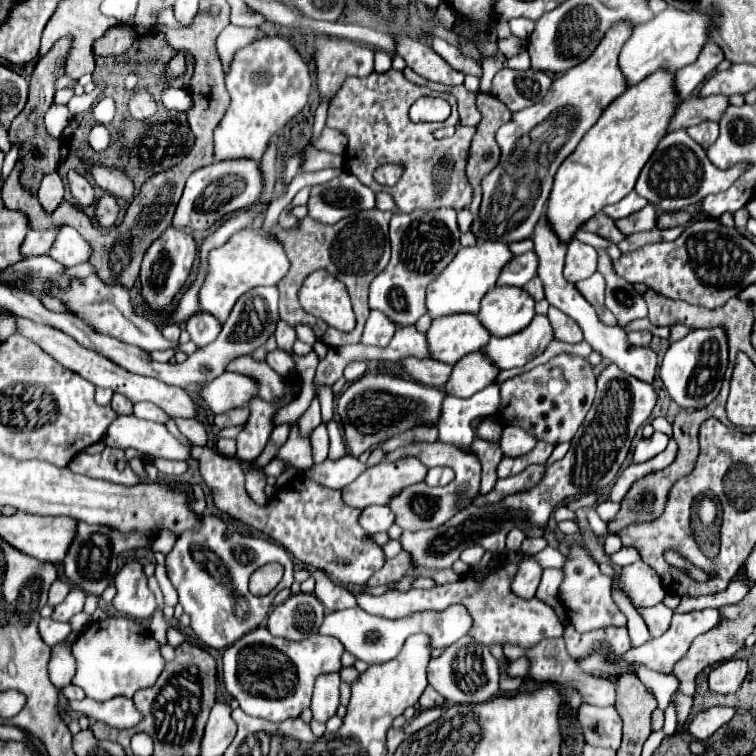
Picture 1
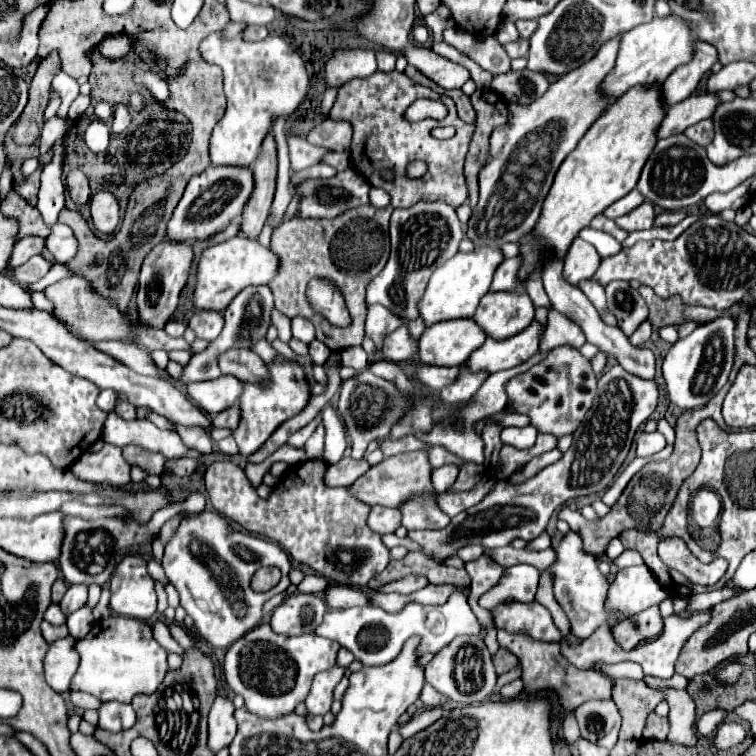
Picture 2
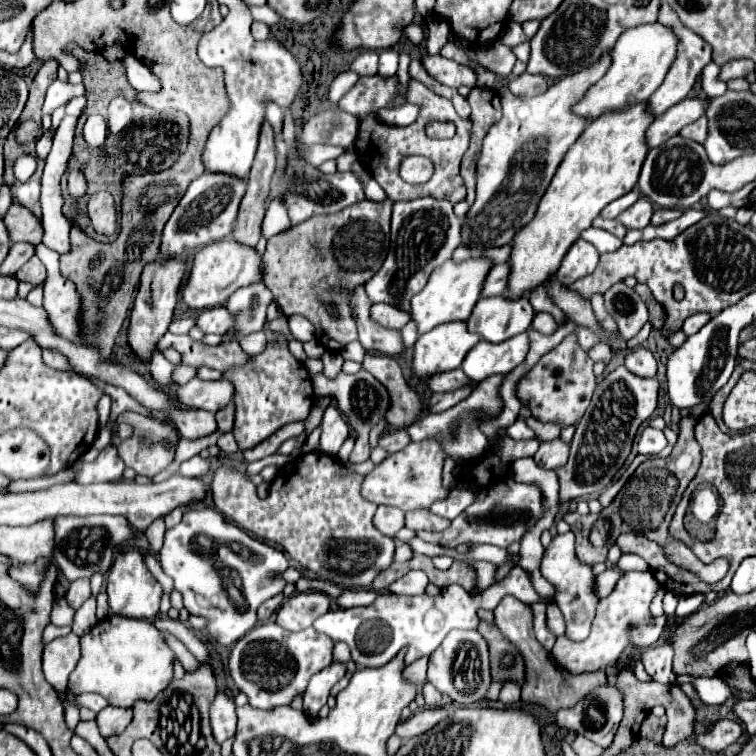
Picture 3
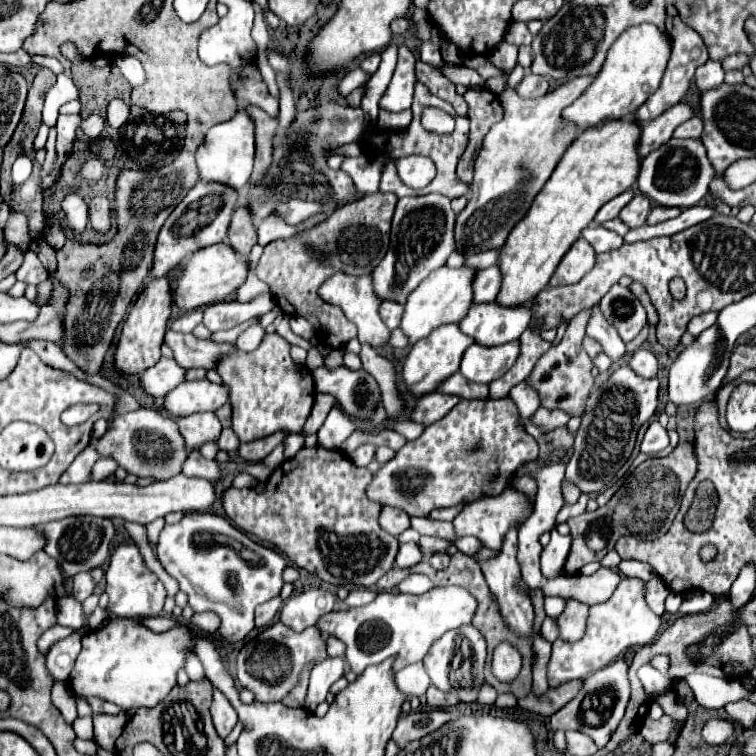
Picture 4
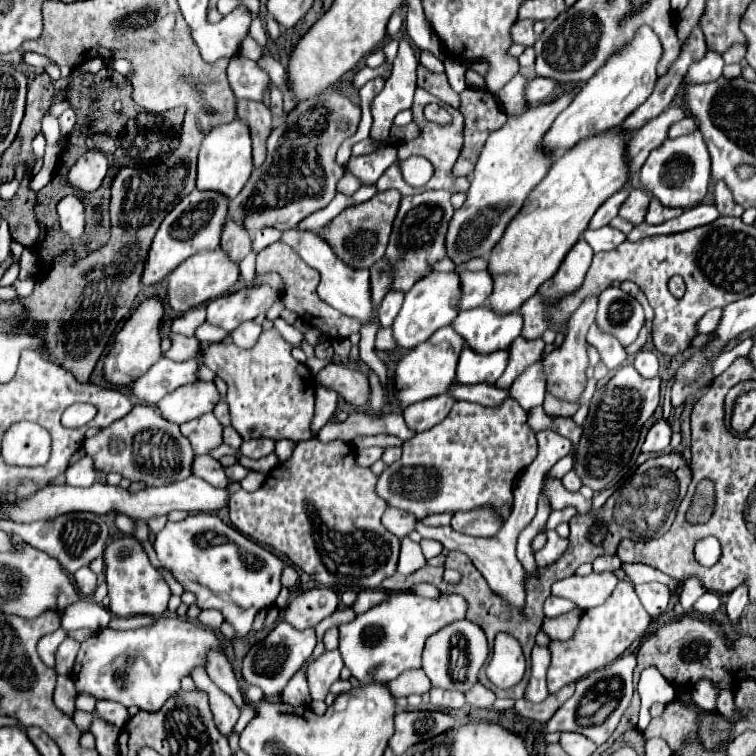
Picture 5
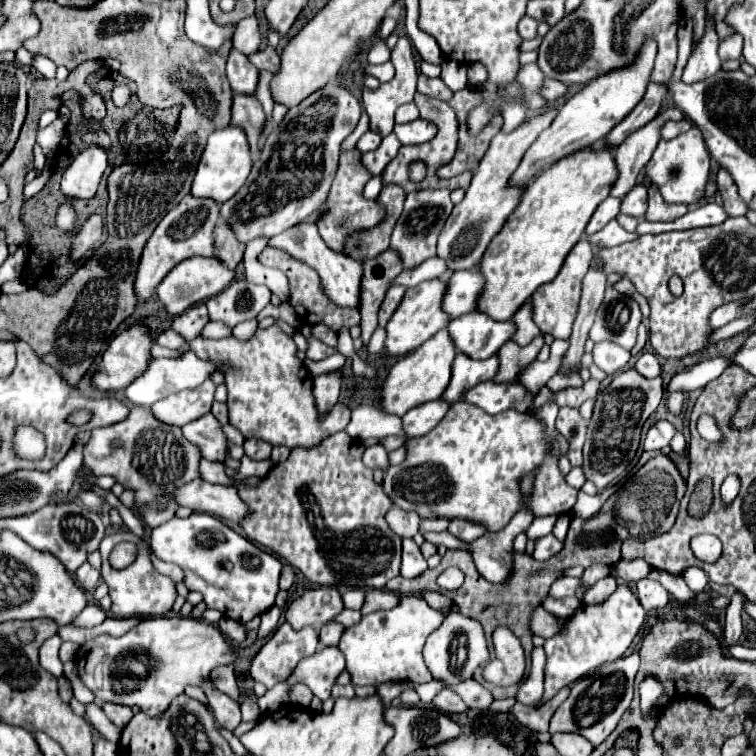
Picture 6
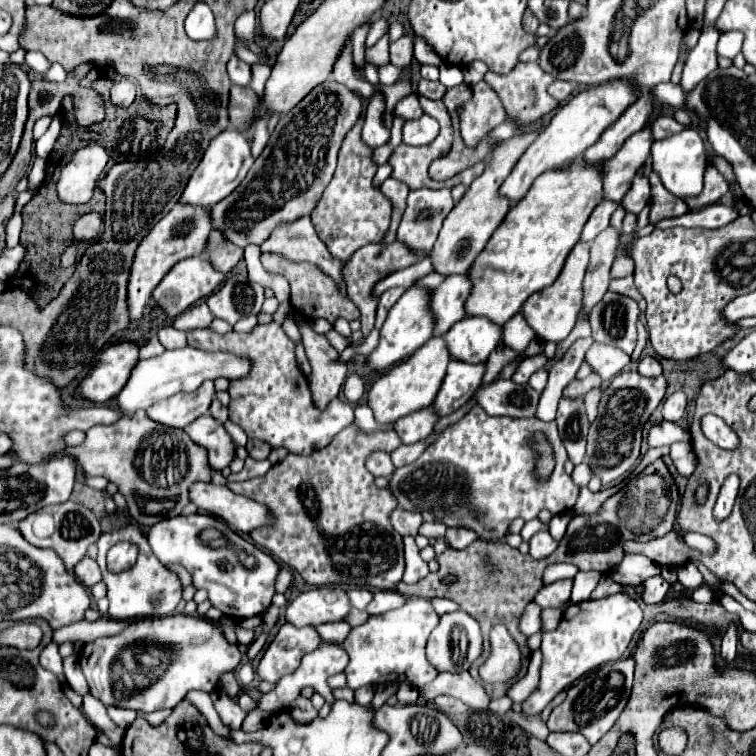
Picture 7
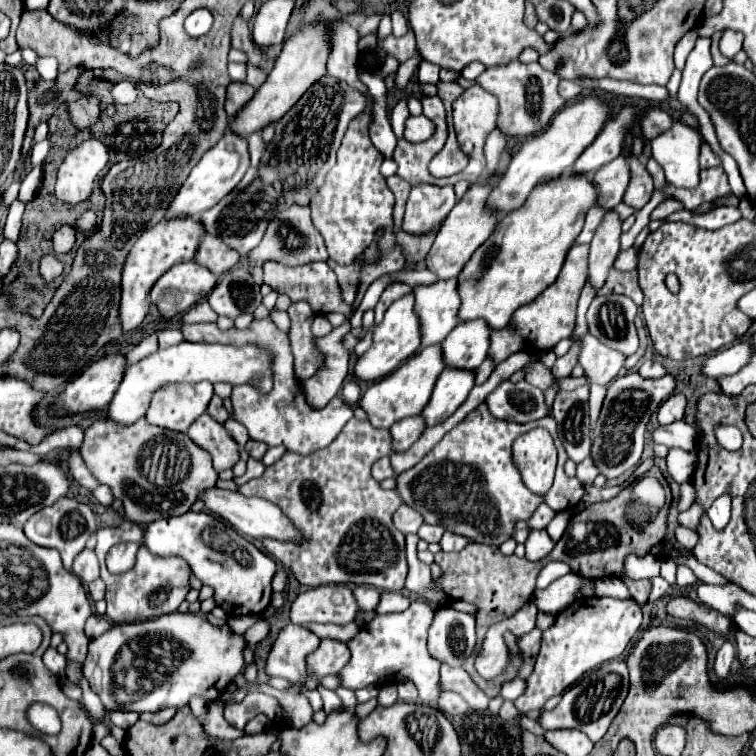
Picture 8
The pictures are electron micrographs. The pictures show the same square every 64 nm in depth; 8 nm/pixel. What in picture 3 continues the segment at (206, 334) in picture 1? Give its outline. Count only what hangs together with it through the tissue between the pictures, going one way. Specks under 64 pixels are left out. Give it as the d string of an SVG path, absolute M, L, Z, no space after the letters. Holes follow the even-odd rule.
M224 306L202 310L196 318L196 326L204 334L224 334L232 326L232 316L228 316L228 310Z

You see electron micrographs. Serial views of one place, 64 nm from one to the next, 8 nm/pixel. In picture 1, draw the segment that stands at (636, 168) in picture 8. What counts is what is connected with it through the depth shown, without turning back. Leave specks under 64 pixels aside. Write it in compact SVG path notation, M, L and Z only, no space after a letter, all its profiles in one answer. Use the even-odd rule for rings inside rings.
M648 204L648 208L642 208L640 212L634 212L628 218L620 218L616 220L618 230L628 236L634 232L644 232L644 230L652 230L656 228L656 210L652 204Z

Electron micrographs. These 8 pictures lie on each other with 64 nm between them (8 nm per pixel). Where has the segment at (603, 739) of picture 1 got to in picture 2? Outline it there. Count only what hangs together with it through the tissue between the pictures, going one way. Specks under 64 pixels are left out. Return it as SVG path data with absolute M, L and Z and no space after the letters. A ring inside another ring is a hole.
M590 700L576 708L576 720L586 738L592 744L614 748L620 732L620 712L612 700Z

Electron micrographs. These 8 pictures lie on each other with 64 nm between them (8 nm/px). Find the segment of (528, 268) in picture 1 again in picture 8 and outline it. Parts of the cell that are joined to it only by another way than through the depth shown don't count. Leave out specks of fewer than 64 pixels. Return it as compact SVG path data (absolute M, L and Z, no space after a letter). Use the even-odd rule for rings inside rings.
M458 278L438 280L436 284L430 284L430 286L416 286L414 294L416 294L416 312L418 312L420 324L424 328L424 342L420 346L420 350L422 350L424 346L442 342L448 336L448 332L460 322L460 318L458 318L458 308L460 308Z

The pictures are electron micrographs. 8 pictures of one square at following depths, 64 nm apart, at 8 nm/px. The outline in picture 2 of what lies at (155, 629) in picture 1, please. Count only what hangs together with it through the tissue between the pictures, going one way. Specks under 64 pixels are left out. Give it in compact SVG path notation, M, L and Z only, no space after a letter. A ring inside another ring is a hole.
M156 620L156 622L152 624L152 632L154 632L154 638L158 640L158 644L160 644L160 646L164 646L164 648L166 648L166 650L170 650L170 652L182 654L182 650L184 650L184 648L180 648L180 646L176 646L176 644L174 644L174 640L172 640L172 636L170 636L170 630L168 630L168 626L166 626L162 620Z

